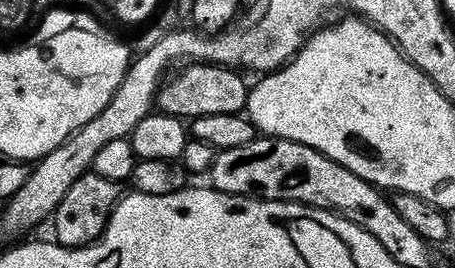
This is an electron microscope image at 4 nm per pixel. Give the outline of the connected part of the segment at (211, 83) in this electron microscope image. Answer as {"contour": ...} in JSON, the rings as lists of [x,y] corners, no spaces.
{"contour":[[[201,61],[187,62],[178,69],[179,71],[174,76],[171,74],[158,88],[156,107],[159,112],[189,121],[208,113],[237,115],[245,108],[248,83],[242,80],[243,72],[241,70],[221,67],[219,63]]]}

